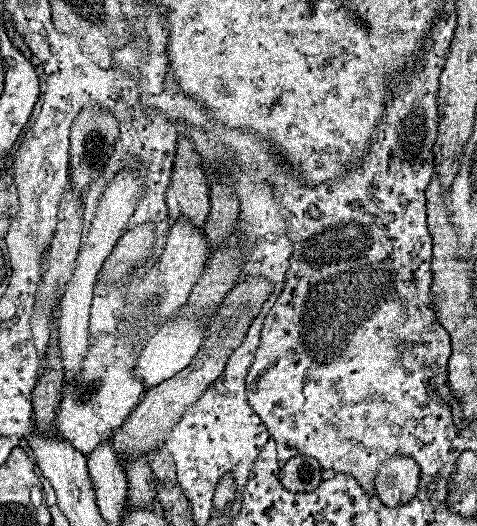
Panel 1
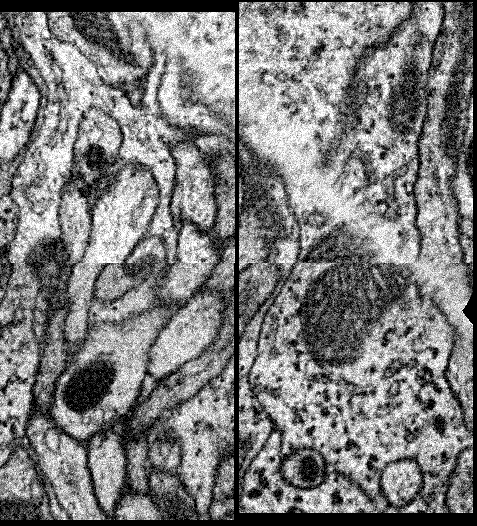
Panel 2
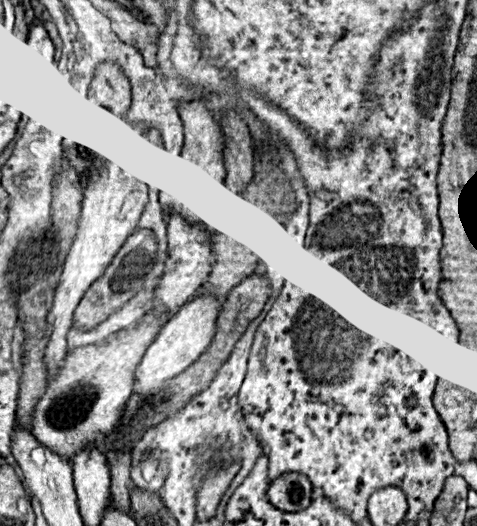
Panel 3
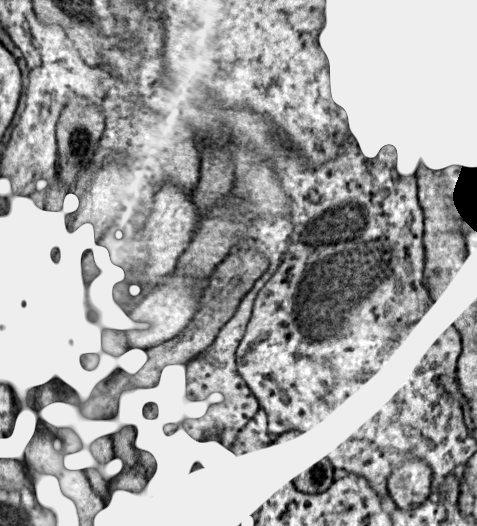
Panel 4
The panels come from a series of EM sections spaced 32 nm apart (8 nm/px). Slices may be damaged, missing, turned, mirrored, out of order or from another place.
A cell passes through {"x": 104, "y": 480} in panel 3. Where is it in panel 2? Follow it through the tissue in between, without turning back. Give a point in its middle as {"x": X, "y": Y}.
{"x": 107, "y": 456}

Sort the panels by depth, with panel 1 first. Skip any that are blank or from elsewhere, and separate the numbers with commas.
1, 4, 2, 3

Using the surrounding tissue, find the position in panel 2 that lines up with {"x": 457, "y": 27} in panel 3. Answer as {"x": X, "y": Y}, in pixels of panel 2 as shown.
{"x": 431, "y": 44}

